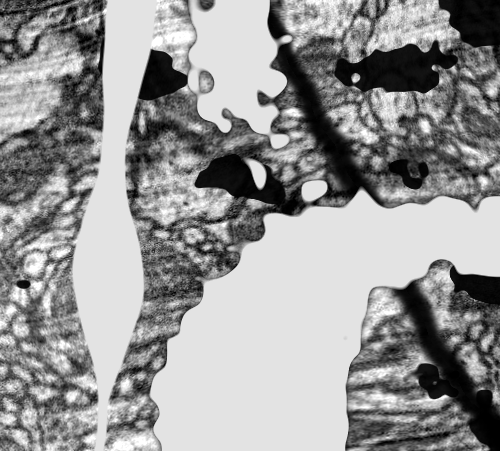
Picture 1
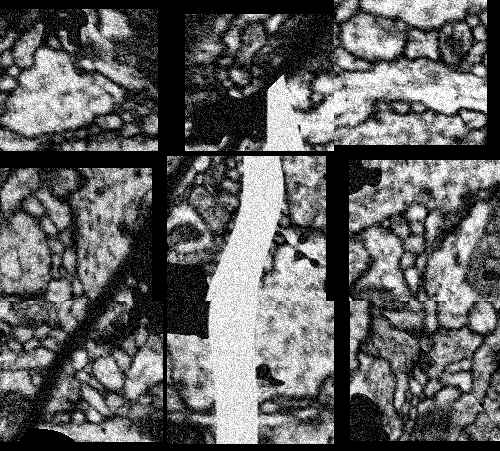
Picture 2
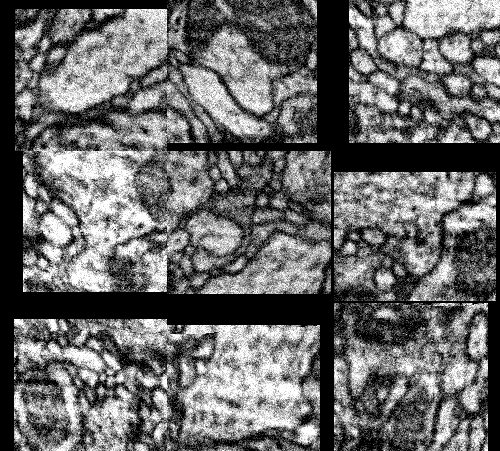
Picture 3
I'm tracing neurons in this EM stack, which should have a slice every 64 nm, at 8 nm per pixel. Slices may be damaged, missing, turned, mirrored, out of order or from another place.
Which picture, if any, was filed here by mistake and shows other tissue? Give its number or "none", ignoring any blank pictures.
none

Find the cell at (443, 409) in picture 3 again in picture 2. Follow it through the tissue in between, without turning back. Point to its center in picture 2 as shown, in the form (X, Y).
(465, 411)

